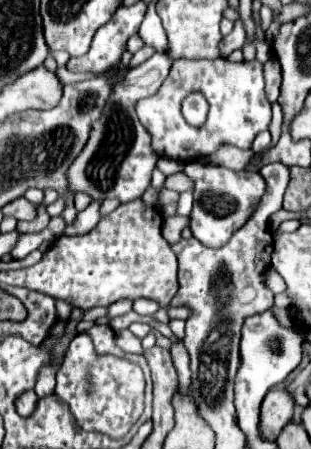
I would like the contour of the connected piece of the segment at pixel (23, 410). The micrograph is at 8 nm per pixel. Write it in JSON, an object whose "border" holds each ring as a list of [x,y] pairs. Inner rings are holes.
{"border":[[[34,390],[24,392],[24,394],[16,400],[16,410],[18,410],[18,414],[24,416],[24,418],[28,418],[28,416],[36,410],[36,402],[38,402],[38,398],[36,398]]]}

